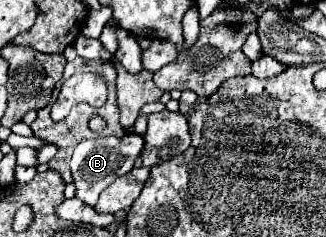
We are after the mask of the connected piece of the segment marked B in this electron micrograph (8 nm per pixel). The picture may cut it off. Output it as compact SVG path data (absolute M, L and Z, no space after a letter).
M127 133L123 139L115 137L97 137L97 139L87 139L79 143L73 151L71 159L71 169L75 175L75 187L77 187L77 199L85 201L87 205L95 205L99 201L99 195L121 175L129 173L135 165L135 161L141 157L145 149L143 137L135 133Z

